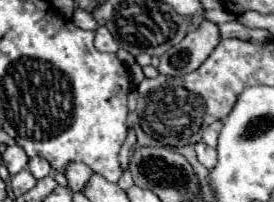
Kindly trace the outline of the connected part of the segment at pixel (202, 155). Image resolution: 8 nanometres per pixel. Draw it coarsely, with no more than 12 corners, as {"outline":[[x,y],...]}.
{"outline":[[195,144],[197,160],[205,168],[215,166],[215,148]]}

